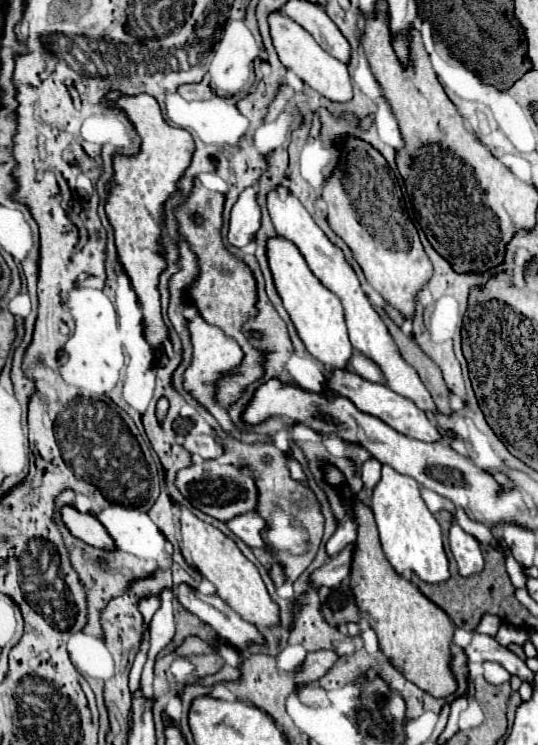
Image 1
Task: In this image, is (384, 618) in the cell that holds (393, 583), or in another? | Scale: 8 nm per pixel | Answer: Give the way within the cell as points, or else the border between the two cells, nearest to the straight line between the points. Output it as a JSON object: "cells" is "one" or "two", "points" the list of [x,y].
{"cells":"one","points":[[387,601]]}

